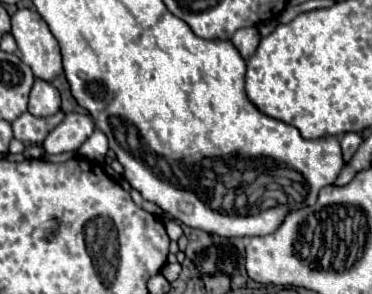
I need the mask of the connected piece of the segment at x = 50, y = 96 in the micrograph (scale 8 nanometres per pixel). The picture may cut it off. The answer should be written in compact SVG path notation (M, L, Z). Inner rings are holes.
M37 79L31 93L29 93L29 113L35 117L49 117L55 115L61 107L61 97L57 87L49 81Z

